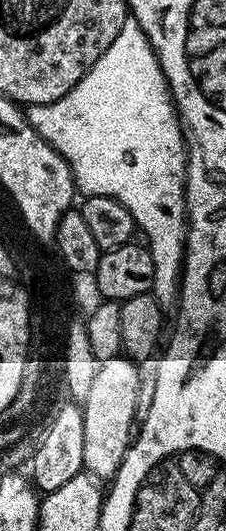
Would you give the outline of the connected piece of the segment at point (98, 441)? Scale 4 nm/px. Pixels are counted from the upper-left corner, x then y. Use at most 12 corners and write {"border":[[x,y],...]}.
{"border":[[101,362],[82,405],[84,469],[114,478],[132,444],[139,366]]}

